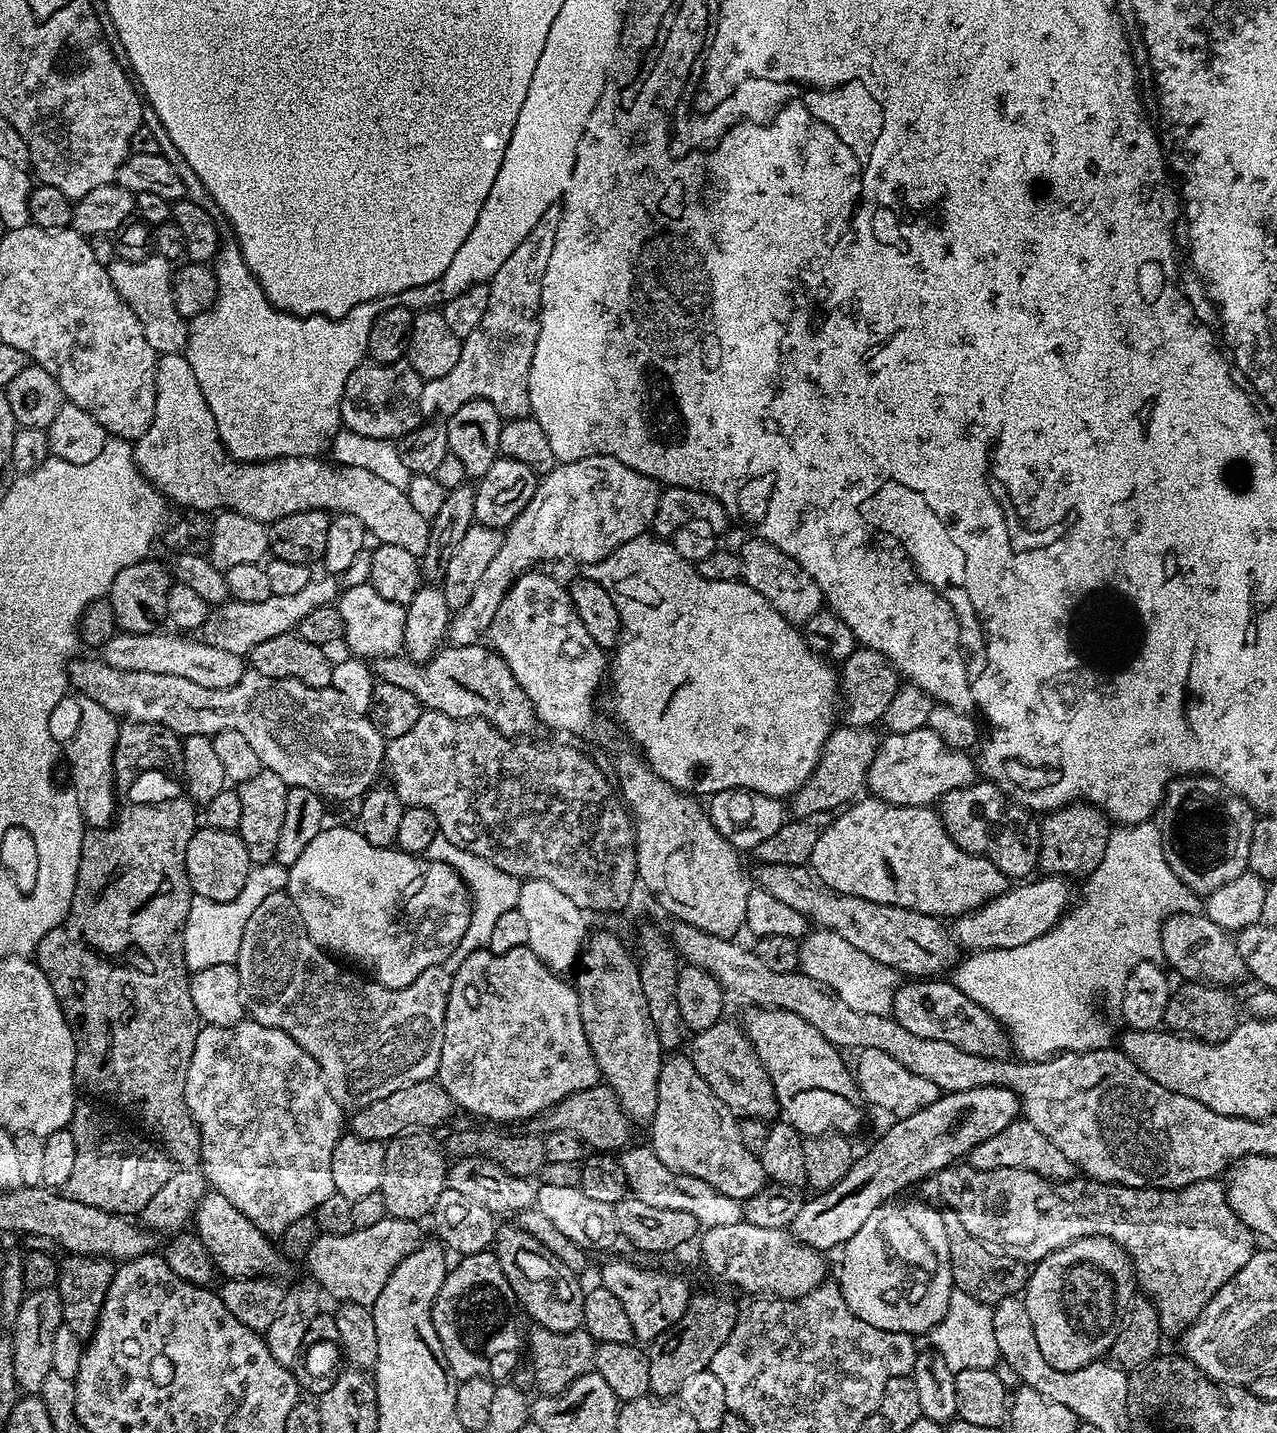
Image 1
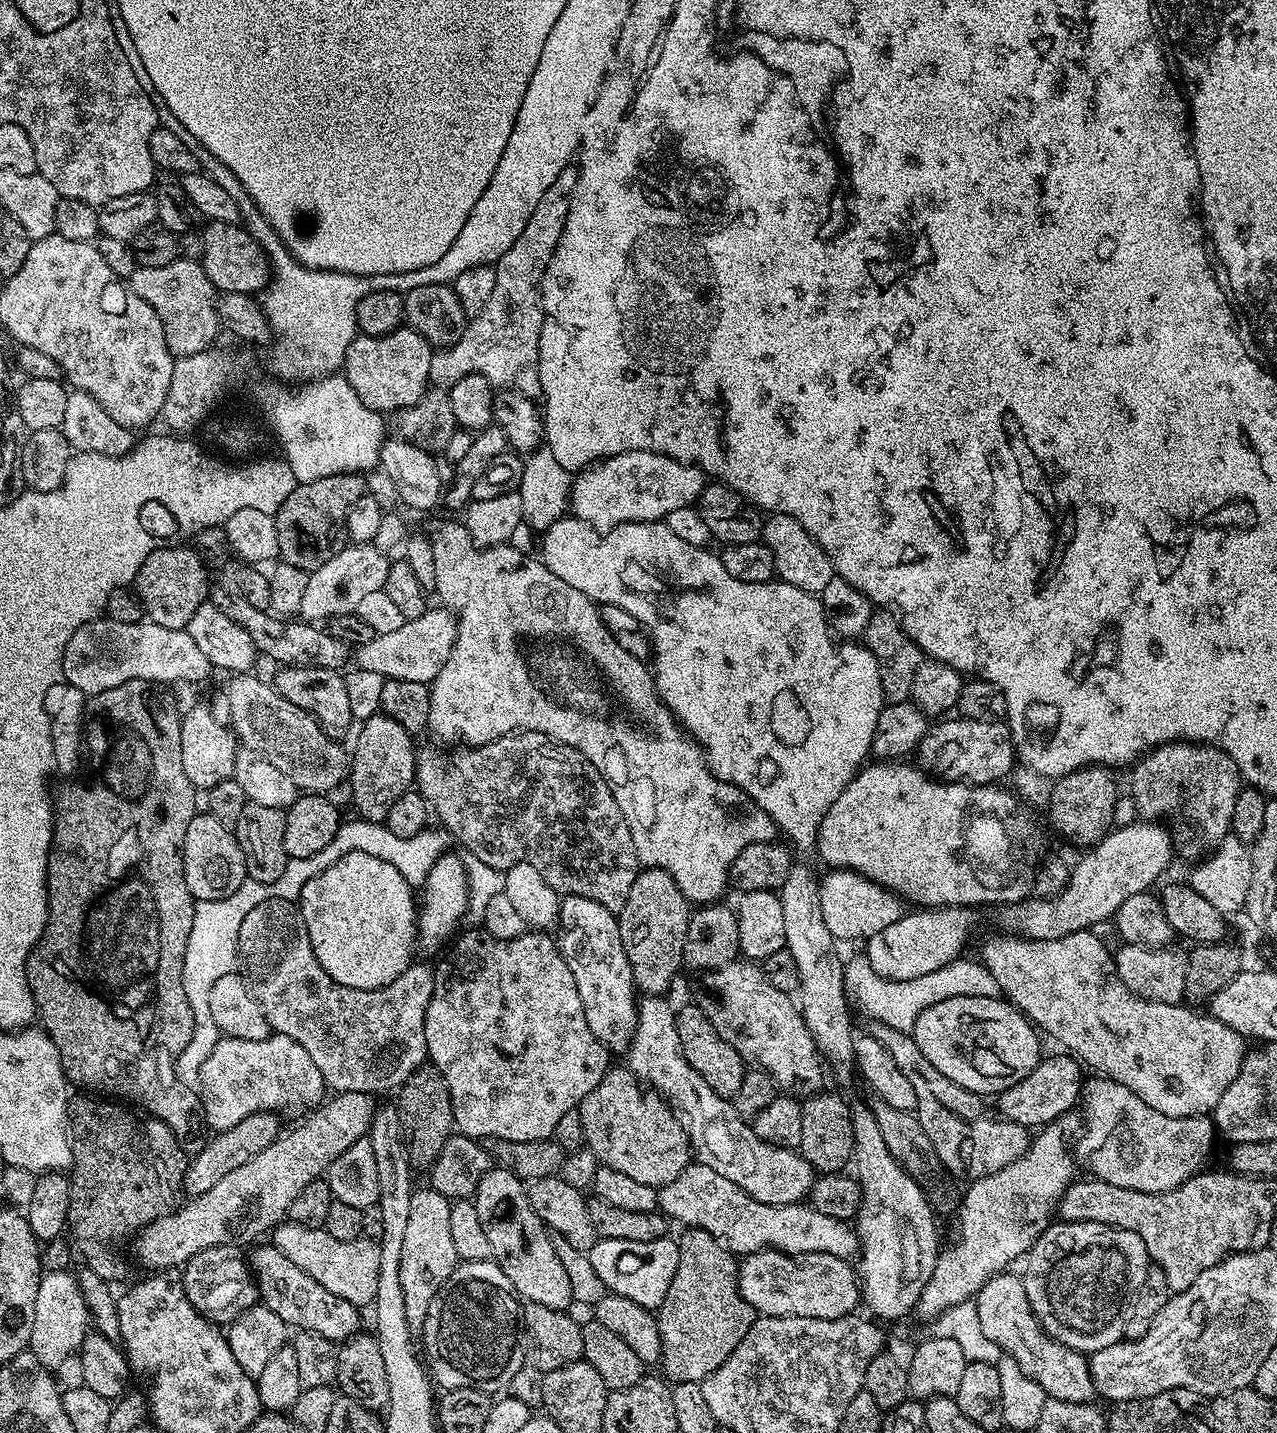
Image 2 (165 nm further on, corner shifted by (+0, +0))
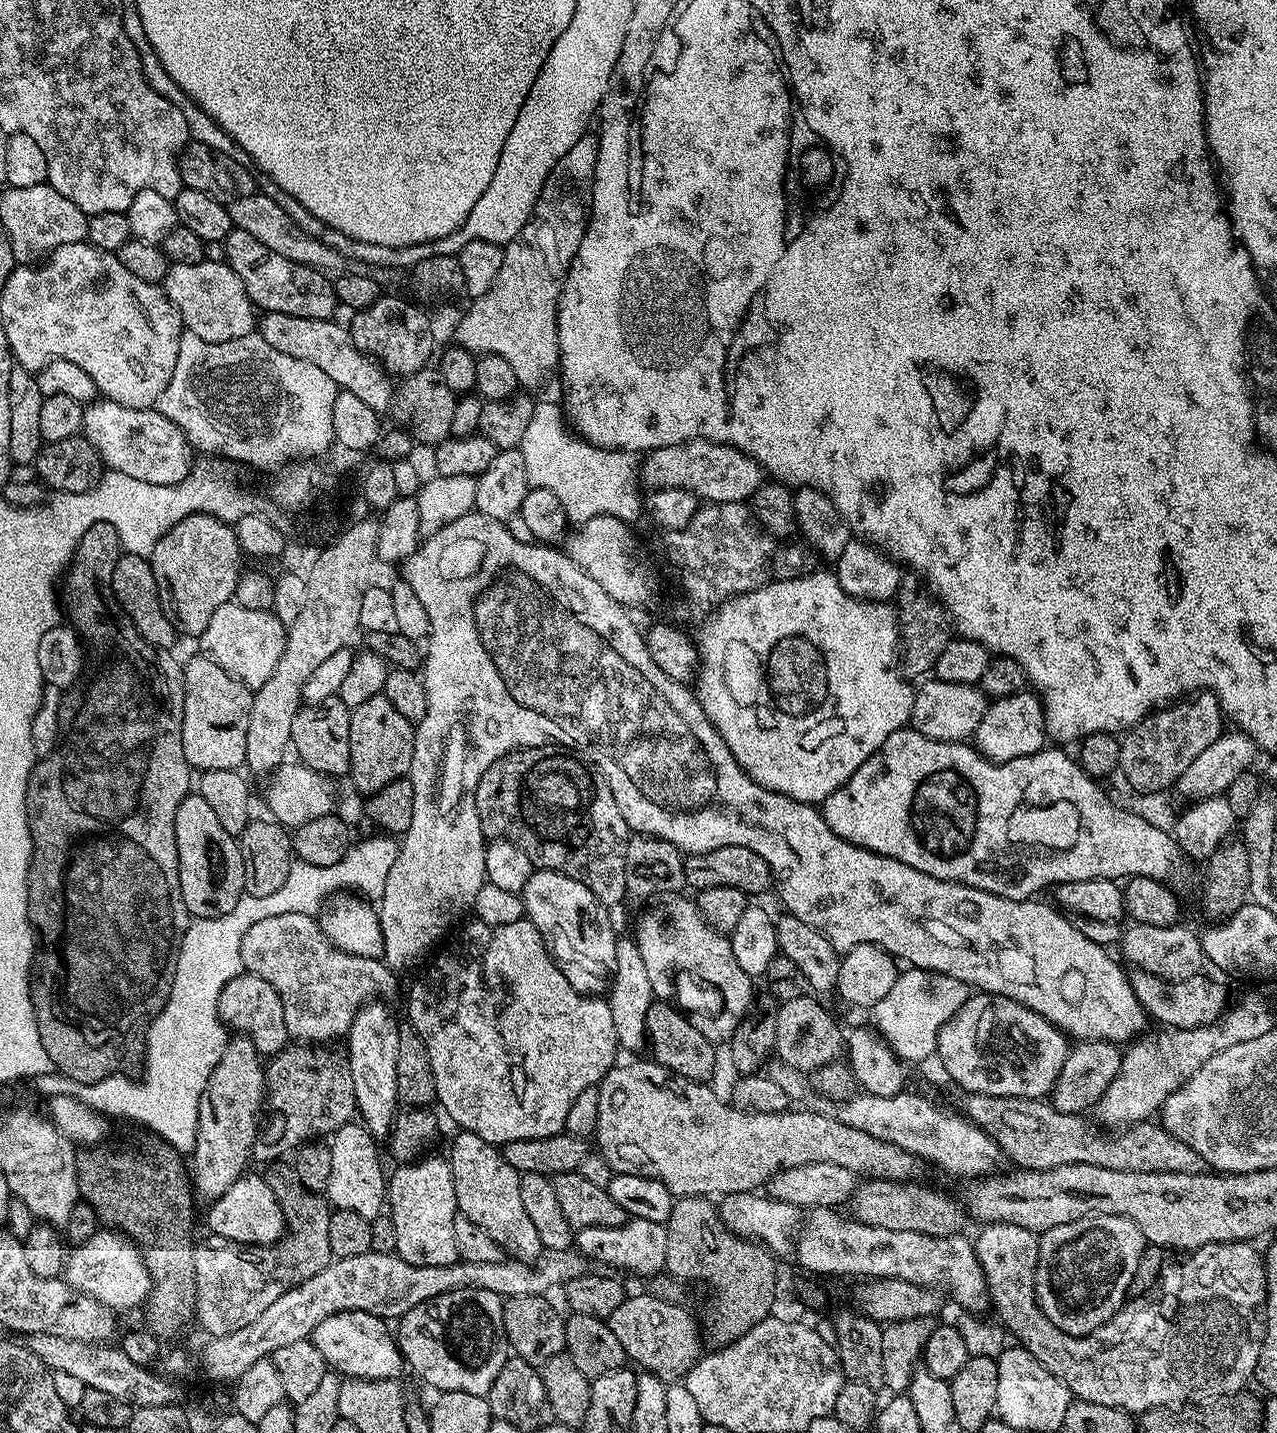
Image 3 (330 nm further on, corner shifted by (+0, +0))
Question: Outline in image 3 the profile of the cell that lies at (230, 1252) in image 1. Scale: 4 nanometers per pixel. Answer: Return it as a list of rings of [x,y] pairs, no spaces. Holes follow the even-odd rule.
[[[365,1312],[330,1314],[330,1318],[322,1318],[322,1322],[314,1326],[310,1339],[314,1346],[318,1346],[322,1358],[326,1358],[329,1369],[344,1378],[396,1380],[400,1368],[405,1367],[393,1329],[383,1316]]]

